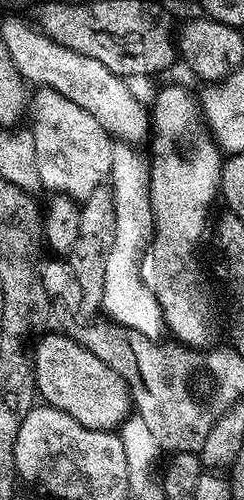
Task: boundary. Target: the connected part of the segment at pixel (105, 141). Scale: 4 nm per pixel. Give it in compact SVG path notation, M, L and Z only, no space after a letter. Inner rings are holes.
M37 90L31 96L31 116L33 124L31 131L35 138L35 158L39 162L39 178L42 189L53 194L69 196L72 200L83 202L96 188L102 187L108 181L113 157L114 137L106 131L95 117L87 114L83 106L75 106L67 98L52 90Z

